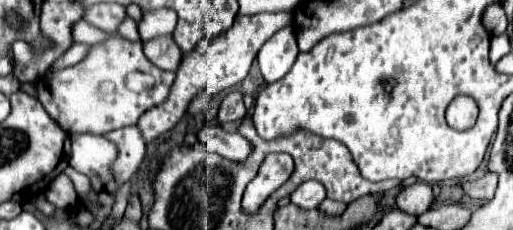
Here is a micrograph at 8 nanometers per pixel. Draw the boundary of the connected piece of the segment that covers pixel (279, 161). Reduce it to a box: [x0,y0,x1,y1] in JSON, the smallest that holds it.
[241,154,291,214]

